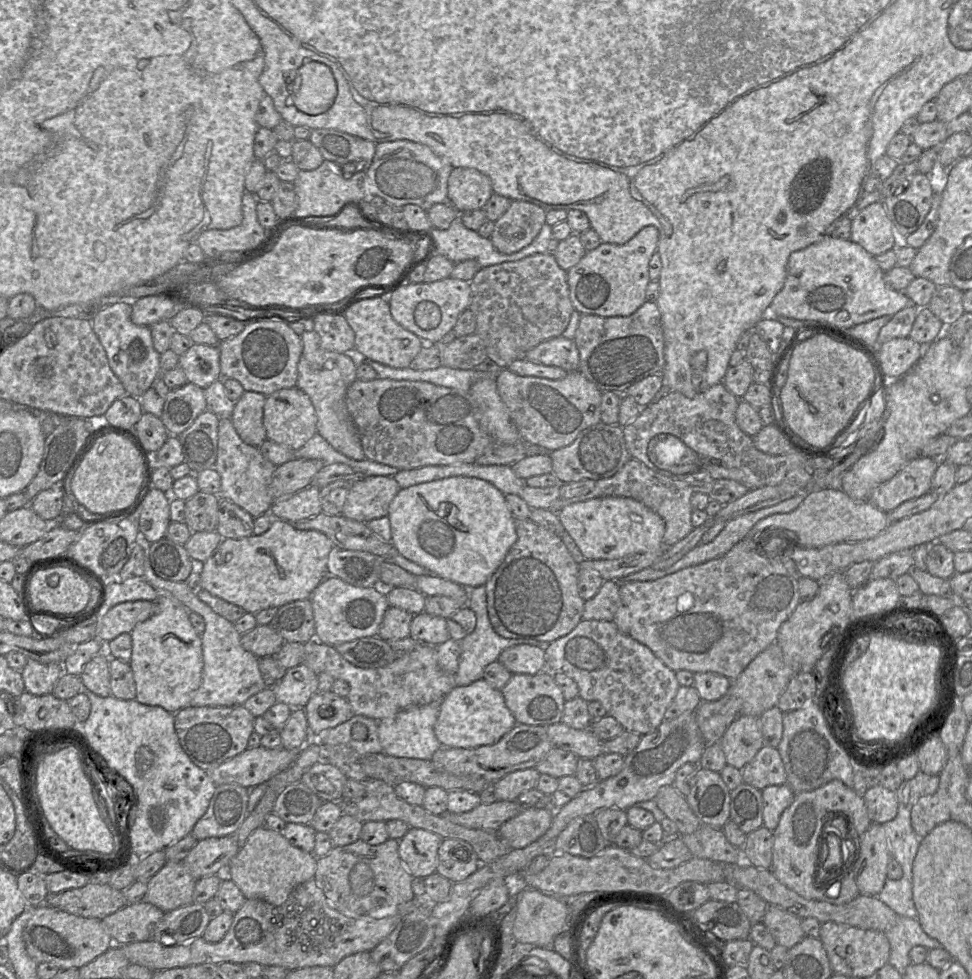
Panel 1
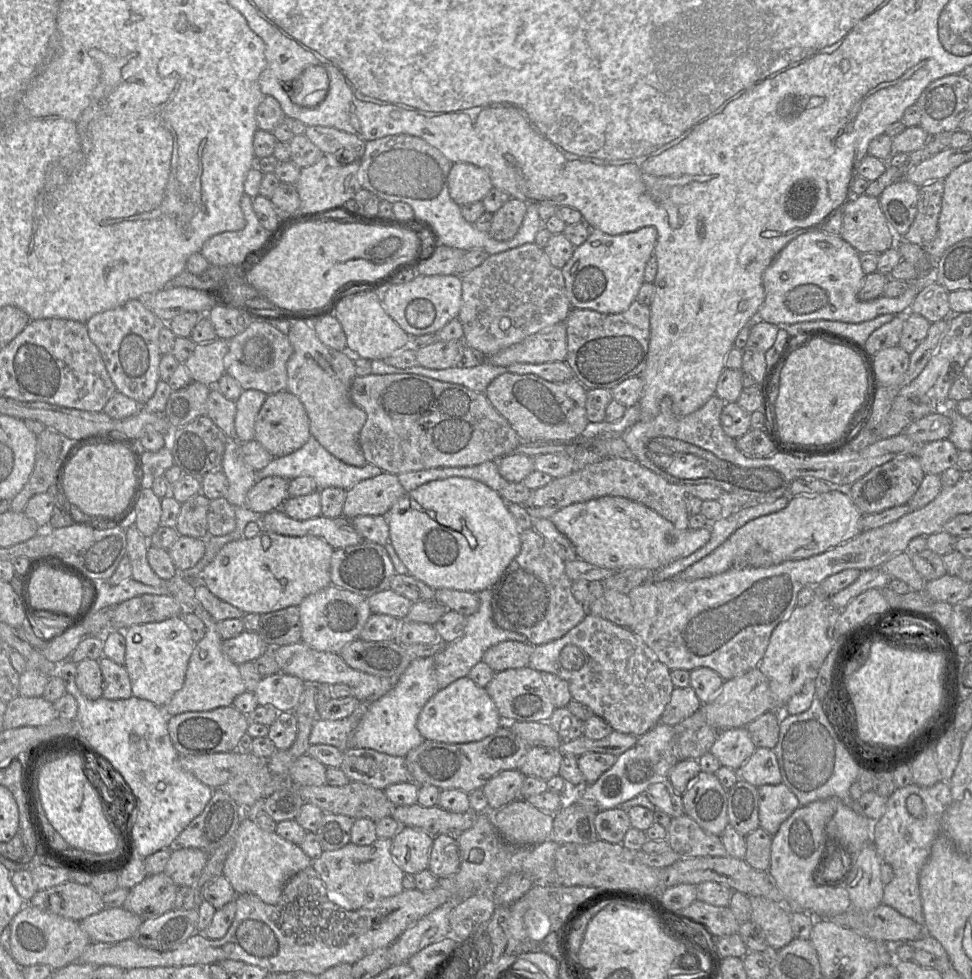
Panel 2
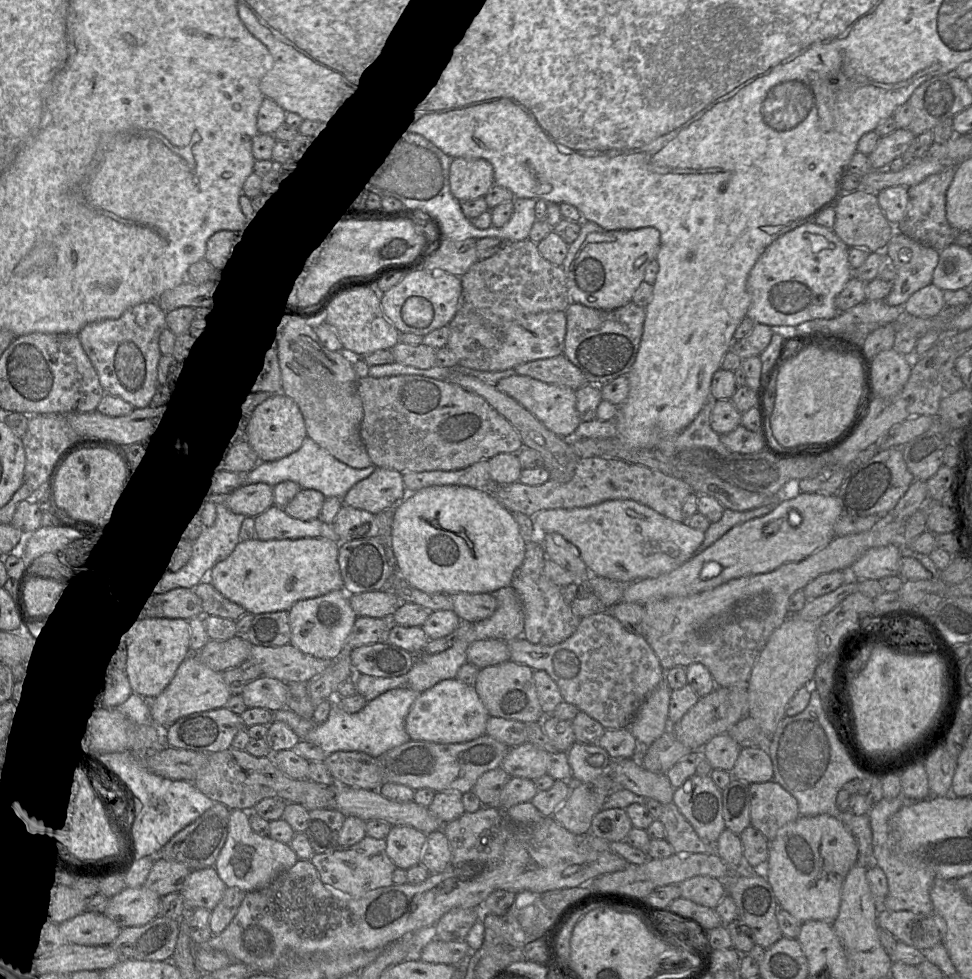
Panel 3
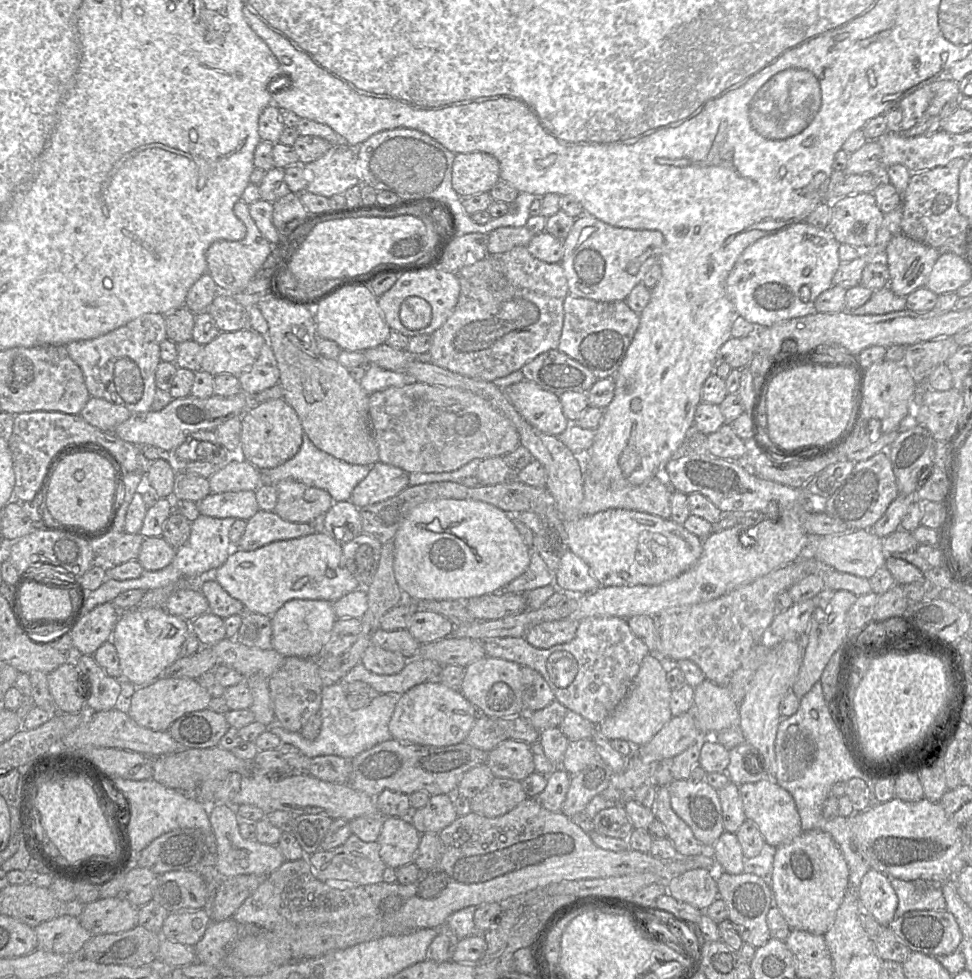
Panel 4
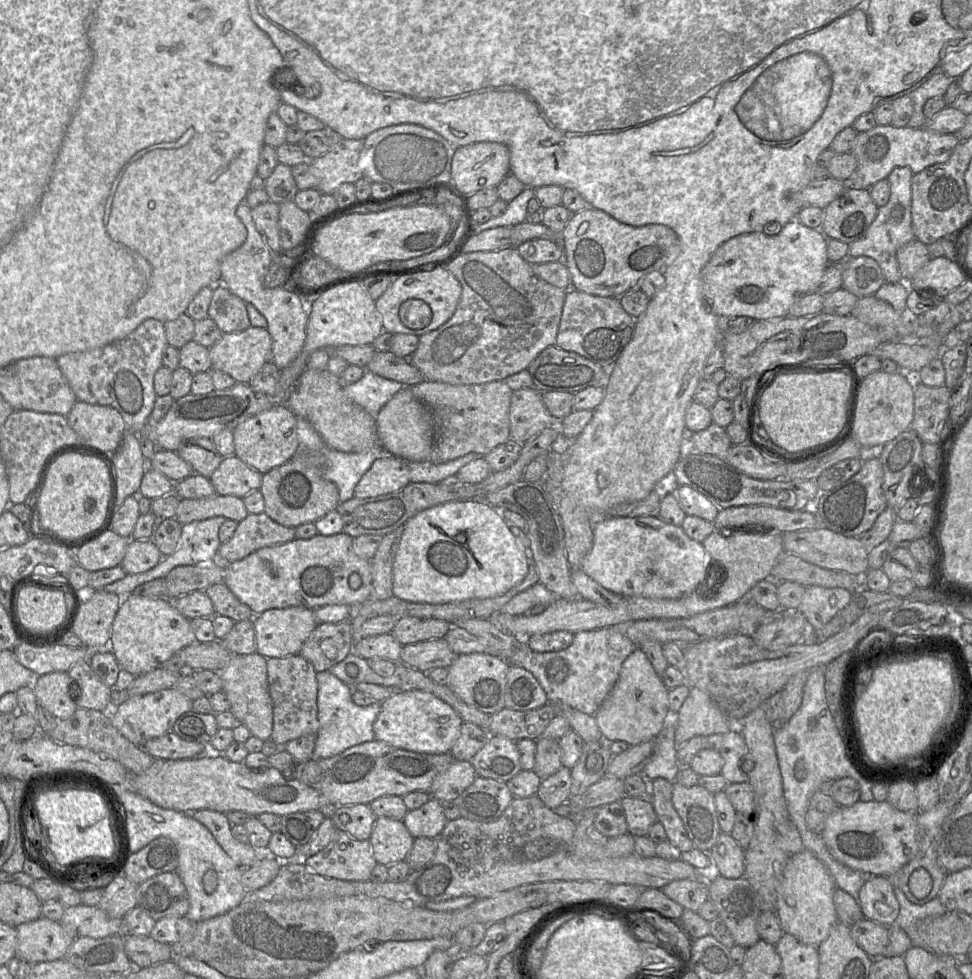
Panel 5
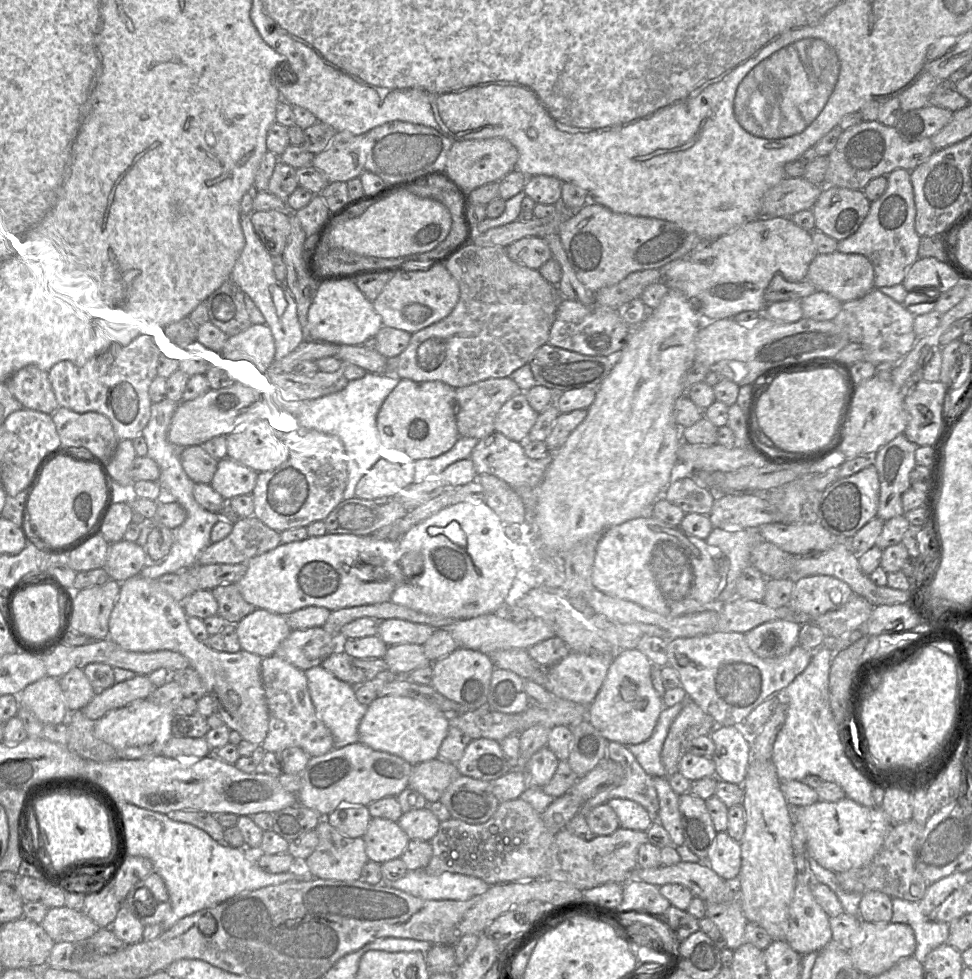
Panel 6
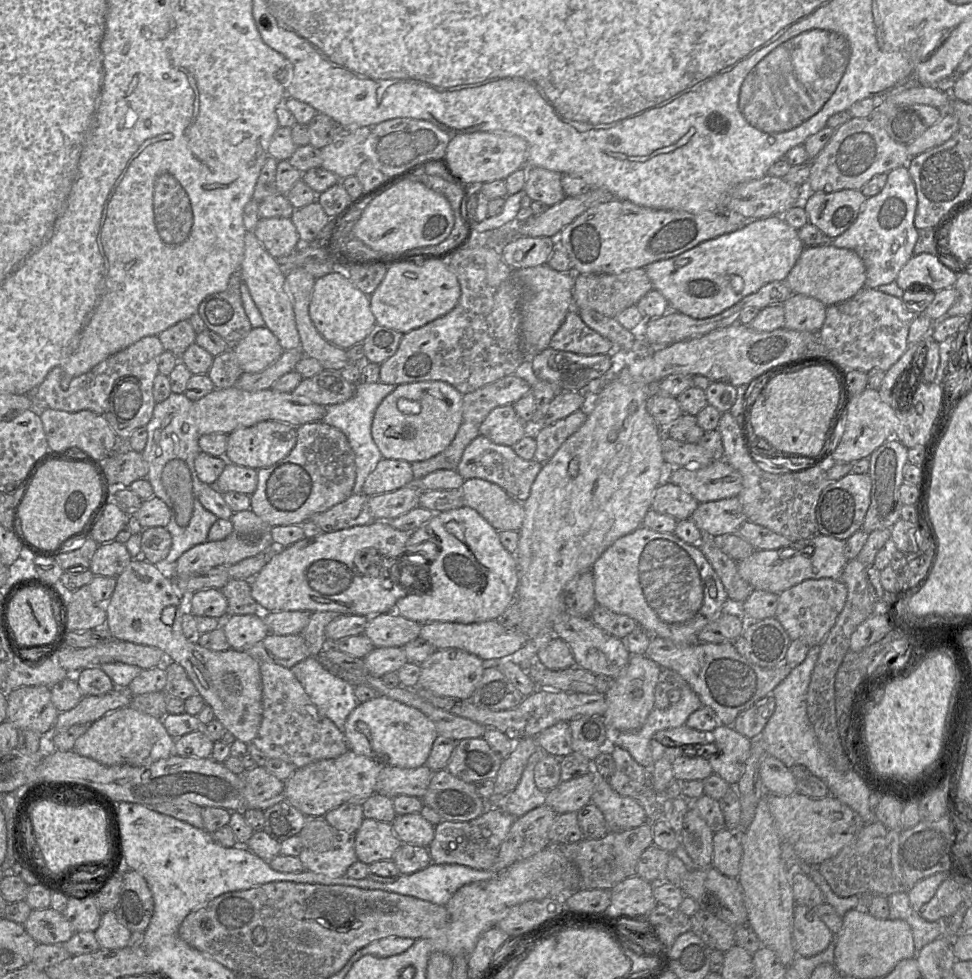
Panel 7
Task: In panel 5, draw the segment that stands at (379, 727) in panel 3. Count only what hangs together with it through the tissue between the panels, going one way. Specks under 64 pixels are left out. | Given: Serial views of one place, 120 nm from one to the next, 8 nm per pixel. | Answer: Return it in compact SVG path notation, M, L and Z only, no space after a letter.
M330 671L317 672L317 716L319 730L317 733L312 759L320 760L335 756L344 750L375 739L373 724L380 711L380 703L360 707L352 701L353 688L340 681Z

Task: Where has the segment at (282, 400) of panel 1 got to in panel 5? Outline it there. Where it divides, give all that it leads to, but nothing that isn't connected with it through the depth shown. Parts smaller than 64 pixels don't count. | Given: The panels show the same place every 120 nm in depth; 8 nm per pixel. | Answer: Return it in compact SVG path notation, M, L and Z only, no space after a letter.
M276 402L268 410L253 415L239 424L233 431L235 455L261 474L266 474L288 461L298 452L297 415L282 402Z

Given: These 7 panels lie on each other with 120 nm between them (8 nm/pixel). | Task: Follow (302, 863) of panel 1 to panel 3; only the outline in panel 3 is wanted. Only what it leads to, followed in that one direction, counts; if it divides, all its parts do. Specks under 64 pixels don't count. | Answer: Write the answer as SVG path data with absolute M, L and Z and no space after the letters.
M233 809L230 811L228 836L214 868L228 888L236 887L252 892L270 885L279 874L293 867L298 860L289 844L256 834L250 826L248 811Z

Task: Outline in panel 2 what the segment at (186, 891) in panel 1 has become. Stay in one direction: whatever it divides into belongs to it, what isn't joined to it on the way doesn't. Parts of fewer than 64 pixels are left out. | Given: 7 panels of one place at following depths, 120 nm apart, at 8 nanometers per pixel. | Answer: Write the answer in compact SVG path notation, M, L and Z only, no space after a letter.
M164 872L148 875L129 890L123 908L143 920L156 918L174 909L179 887Z

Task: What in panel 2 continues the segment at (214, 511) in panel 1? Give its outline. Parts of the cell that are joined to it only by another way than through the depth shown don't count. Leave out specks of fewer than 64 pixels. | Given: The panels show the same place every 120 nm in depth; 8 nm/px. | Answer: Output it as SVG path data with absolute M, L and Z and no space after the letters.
M202 493L181 504L175 526L179 535L205 539L208 536L208 510L210 500Z

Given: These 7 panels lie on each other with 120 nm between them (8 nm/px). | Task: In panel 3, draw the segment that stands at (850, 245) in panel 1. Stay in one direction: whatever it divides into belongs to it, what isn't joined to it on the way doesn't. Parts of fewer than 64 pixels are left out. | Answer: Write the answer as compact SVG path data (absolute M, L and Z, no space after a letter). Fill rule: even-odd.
M814 222L800 225L774 240L761 254L751 269L747 279L747 289L751 296L747 317L755 323L772 327L774 330L794 332L801 323L836 317L839 311L835 305L837 295L852 278L852 268L848 260L849 247L833 232ZM895 230L884 253L897 268L892 289L884 299L886 304L903 305L913 293L932 283L939 261L938 250Z

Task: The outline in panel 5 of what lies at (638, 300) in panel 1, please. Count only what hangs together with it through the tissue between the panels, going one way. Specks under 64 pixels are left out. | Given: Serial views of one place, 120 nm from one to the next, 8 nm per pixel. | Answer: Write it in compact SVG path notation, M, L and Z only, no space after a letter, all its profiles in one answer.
M593 207L572 214L559 237L571 287L601 297L620 298L637 288L647 274L662 271L679 252L679 238L670 227L661 224L634 227Z

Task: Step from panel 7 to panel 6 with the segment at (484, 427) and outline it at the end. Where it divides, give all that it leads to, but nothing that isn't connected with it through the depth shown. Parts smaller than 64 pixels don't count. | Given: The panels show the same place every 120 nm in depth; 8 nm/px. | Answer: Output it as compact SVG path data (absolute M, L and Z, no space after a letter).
M525 393L508 400L498 411L494 429L507 439L523 444L534 426L538 413L529 405Z

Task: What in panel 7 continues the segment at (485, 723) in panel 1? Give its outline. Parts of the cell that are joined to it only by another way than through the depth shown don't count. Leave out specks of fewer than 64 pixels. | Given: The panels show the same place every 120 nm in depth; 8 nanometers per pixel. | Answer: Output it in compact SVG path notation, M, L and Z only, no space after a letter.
M379 695L355 707L346 719L343 734L349 749L355 753L399 768L425 765L438 737L434 723L421 711Z

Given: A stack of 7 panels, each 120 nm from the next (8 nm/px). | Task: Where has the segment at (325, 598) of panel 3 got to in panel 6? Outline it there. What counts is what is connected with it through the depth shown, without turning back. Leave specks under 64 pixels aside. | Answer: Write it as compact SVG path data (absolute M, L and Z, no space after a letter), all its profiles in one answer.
M258 608L235 625L241 649L262 658L274 655L292 631L285 616Z

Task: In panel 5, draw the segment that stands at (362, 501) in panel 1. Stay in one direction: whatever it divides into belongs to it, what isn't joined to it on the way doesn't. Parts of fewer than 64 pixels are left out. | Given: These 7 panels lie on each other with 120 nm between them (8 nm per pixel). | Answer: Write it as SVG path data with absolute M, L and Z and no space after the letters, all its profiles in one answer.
M382 454L362 476L354 497L367 499L396 493L410 483L410 463Z

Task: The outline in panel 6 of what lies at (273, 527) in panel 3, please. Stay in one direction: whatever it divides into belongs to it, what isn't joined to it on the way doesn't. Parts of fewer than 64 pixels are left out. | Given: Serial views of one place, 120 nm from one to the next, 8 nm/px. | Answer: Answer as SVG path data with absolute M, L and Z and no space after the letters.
M255 516L237 518L231 533L211 543L201 553L198 564L247 563L281 543L281 532L271 529Z

